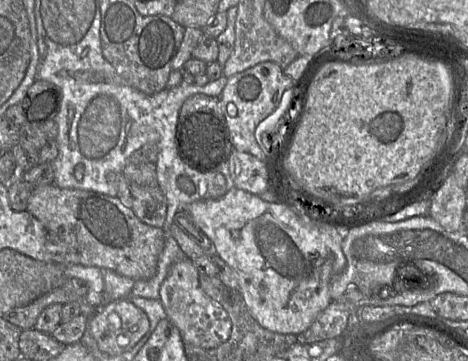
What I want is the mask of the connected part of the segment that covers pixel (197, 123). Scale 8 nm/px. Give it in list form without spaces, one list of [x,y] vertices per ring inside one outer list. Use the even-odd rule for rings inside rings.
[[[197,93],[187,98],[181,106],[177,134],[179,134],[179,150],[177,160],[160,162],[160,173],[157,173],[160,190],[167,198],[168,207],[164,226],[165,238],[174,222],[178,210],[198,200],[218,199],[234,187],[230,169],[230,156],[233,144],[226,128],[224,115],[220,108],[220,98]],[[179,177],[188,177],[194,184],[193,193],[185,193],[178,185]]]

